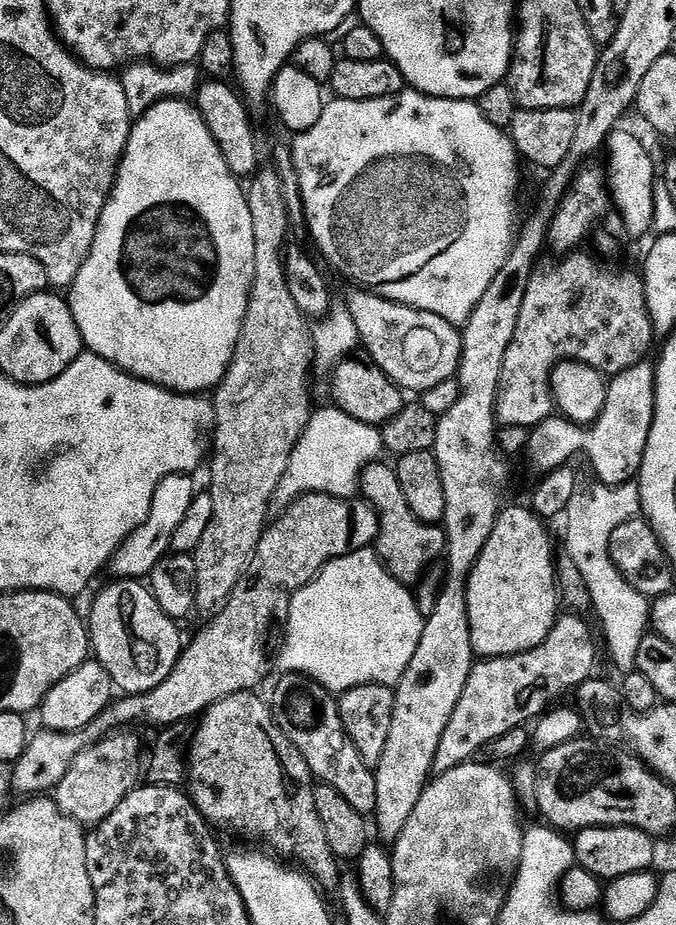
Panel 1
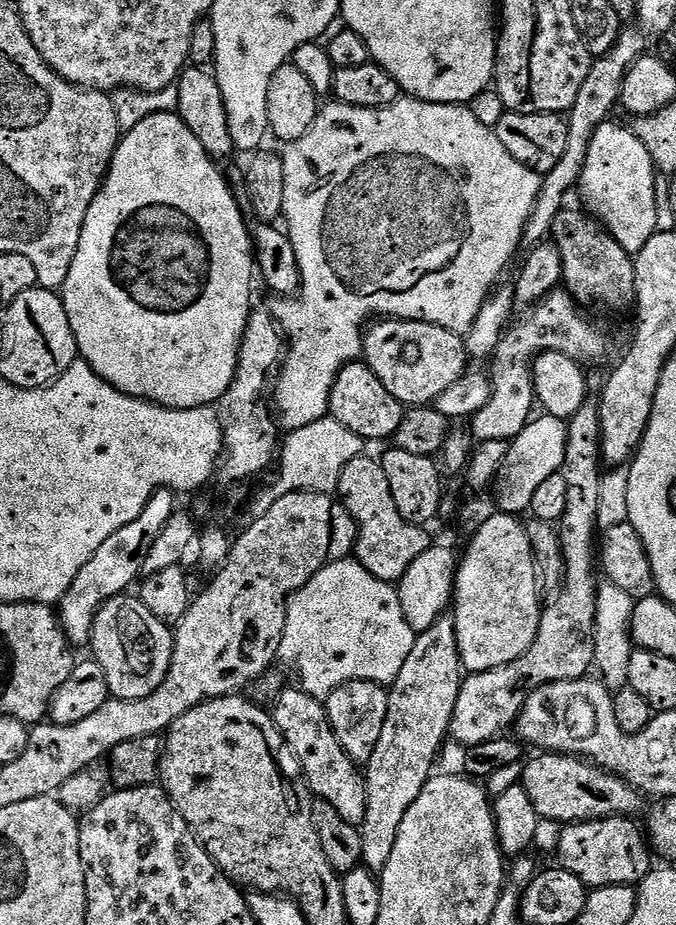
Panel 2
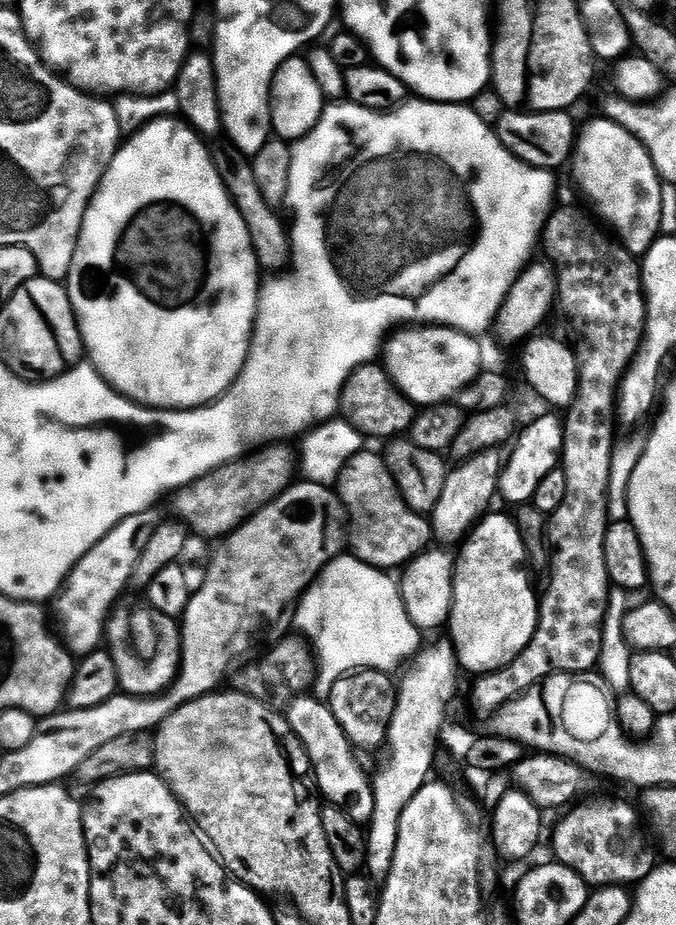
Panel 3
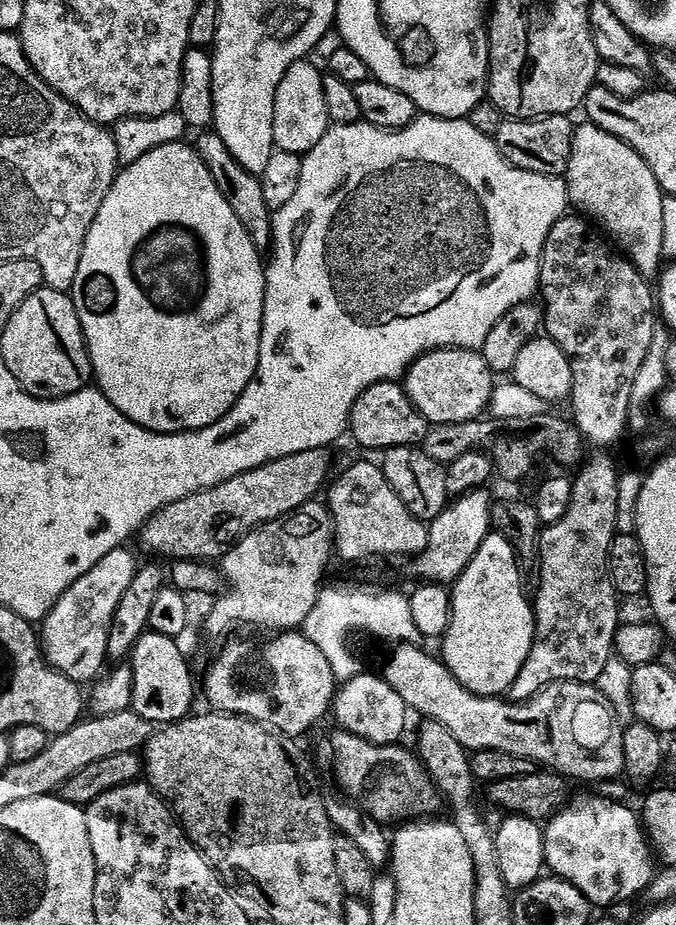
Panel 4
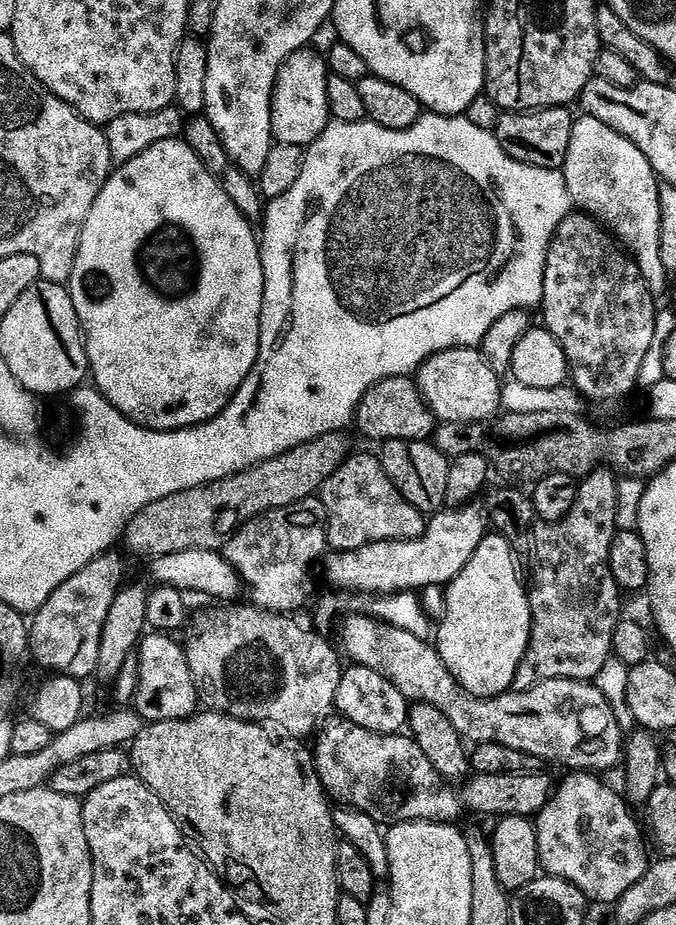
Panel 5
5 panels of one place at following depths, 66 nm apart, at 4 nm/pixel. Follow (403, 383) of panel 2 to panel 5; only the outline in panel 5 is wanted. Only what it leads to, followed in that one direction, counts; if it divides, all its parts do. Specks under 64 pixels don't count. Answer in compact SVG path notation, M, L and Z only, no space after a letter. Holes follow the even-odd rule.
M451 348L432 356L418 370L420 393L437 421L445 424L473 424L501 411L502 380L476 348Z

